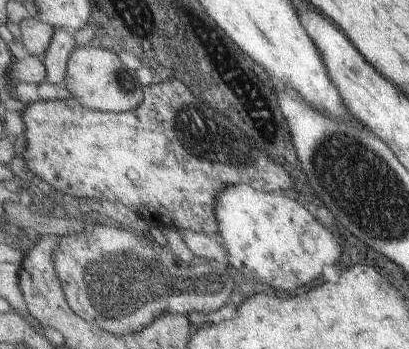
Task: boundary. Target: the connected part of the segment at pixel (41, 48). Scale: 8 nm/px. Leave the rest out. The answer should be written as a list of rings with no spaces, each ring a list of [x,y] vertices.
[[[39,16],[25,19],[20,28],[29,54],[45,56],[55,36],[55,26]]]

